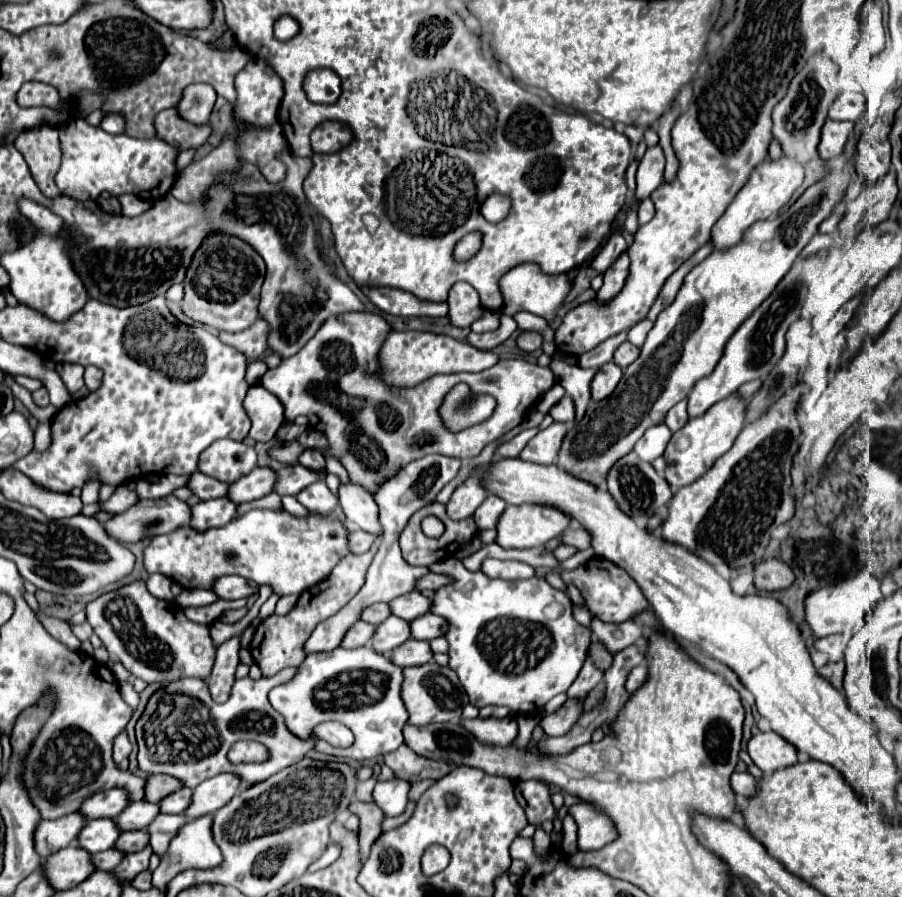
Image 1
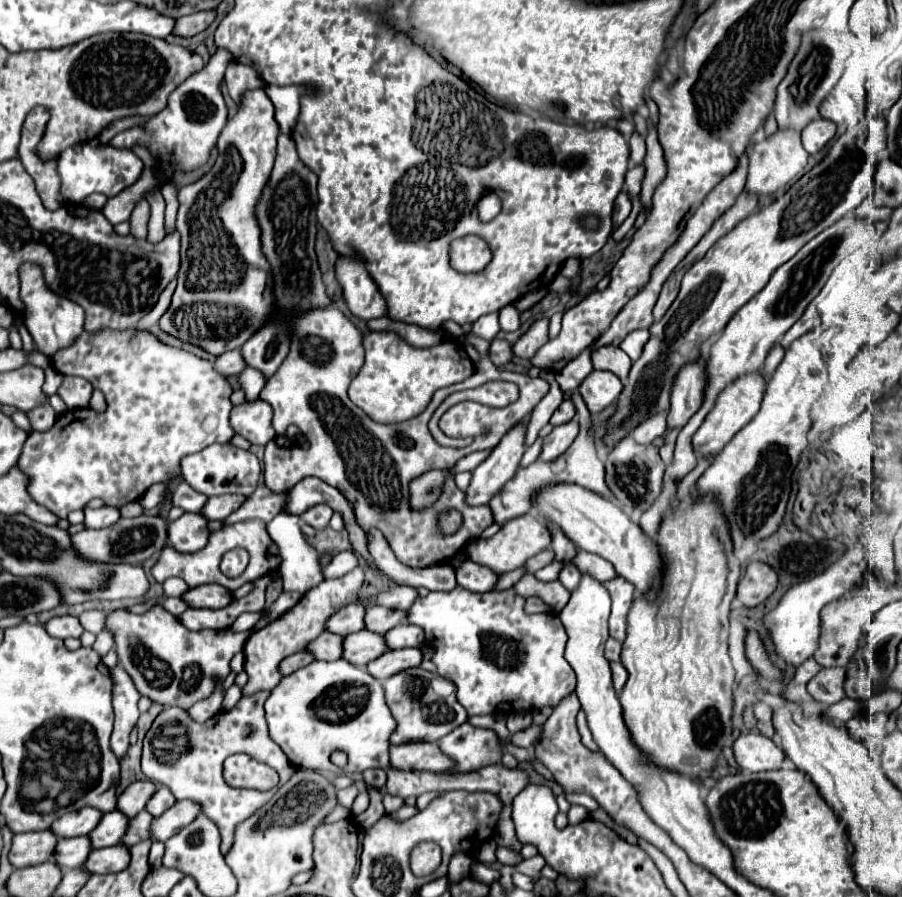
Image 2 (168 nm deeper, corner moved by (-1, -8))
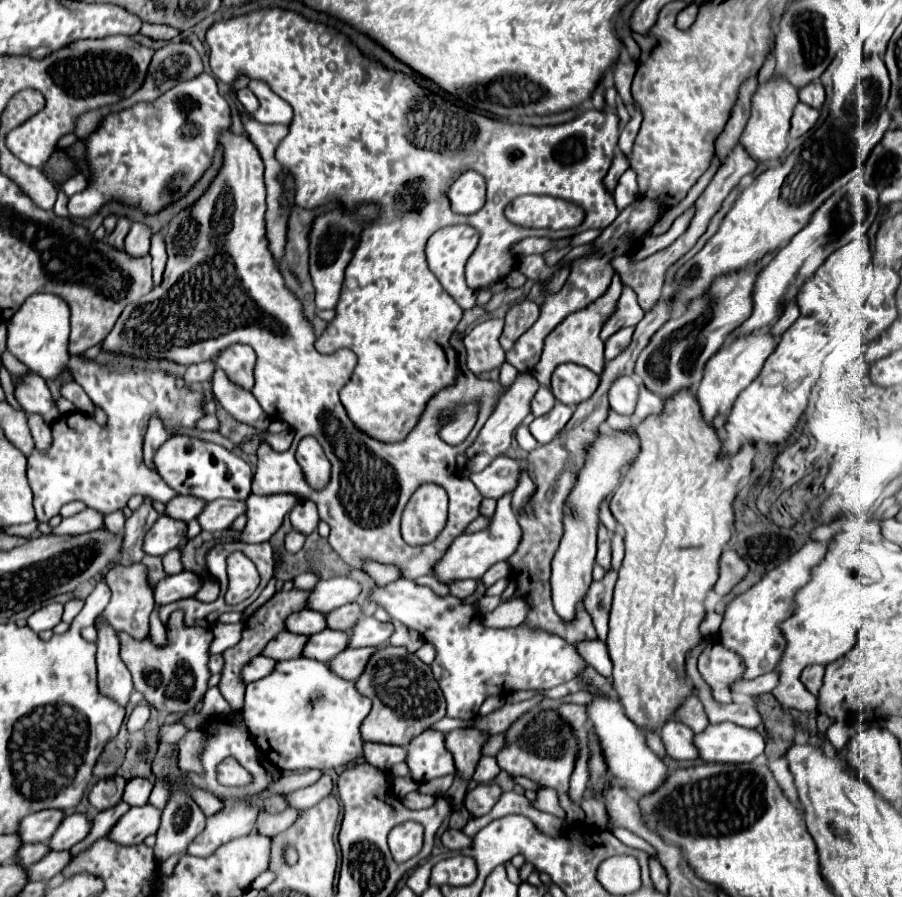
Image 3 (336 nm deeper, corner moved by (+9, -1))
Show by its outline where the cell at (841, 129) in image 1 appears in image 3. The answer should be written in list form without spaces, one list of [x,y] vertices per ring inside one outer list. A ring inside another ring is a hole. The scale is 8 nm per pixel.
[[[798,102],[796,108],[794,108],[794,116],[792,116],[792,128],[790,128],[790,138],[800,138],[802,134],[806,134],[818,120],[818,110],[804,104],[804,102]]]

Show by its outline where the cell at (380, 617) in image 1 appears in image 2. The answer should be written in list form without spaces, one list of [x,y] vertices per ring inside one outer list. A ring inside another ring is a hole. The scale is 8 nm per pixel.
[[[352,603],[342,611],[338,611],[334,617],[330,617],[328,631],[334,631],[338,635],[350,635],[350,633],[362,631],[366,627],[364,615],[366,615],[366,609],[360,603]]]

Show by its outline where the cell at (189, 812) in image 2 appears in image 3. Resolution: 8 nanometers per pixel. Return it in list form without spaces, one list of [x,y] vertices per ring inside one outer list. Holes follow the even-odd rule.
[[[140,806],[140,808],[130,808],[108,832],[108,840],[120,844],[120,846],[130,846],[130,844],[140,844],[148,834],[156,834],[160,826],[160,810],[154,810],[152,806]]]

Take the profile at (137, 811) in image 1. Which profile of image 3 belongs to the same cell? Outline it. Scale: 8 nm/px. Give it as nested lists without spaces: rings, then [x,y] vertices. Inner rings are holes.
[[[72,814],[62,820],[62,824],[56,828],[56,832],[46,844],[54,852],[70,850],[76,842],[86,838],[88,828],[90,828],[90,818],[86,814]]]

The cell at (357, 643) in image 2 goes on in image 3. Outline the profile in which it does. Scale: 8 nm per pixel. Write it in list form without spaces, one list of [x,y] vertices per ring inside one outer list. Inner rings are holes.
[[[326,628],[318,634],[308,636],[302,656],[318,660],[318,662],[328,662],[328,660],[332,660],[332,656],[342,652],[346,646],[348,646],[348,634],[332,632],[330,628]]]

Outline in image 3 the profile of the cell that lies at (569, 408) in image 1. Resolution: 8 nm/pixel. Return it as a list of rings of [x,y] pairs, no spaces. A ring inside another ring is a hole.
[[[540,386],[540,390],[536,392],[536,396],[532,398],[532,414],[534,416],[544,416],[544,414],[548,414],[550,410],[552,410],[552,404],[554,404],[556,400],[554,400],[554,396],[552,396],[552,392],[548,390],[548,388],[544,388],[544,386]]]

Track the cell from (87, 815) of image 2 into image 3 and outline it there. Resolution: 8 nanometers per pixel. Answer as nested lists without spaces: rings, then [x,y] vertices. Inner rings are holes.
[[[40,810],[40,812],[24,816],[18,828],[20,842],[22,844],[46,842],[48,836],[52,836],[52,832],[58,828],[62,818],[64,818],[62,810]]]

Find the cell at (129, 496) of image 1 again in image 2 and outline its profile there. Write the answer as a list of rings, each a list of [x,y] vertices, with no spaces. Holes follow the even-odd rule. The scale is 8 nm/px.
[[[104,505],[100,509],[84,509],[84,523],[88,529],[102,529],[102,527],[110,527],[112,523],[116,523],[120,519],[120,509],[118,507],[110,507]]]

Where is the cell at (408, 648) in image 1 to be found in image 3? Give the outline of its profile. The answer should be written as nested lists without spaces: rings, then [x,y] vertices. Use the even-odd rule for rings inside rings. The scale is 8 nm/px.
[[[348,648],[340,654],[336,654],[328,662],[328,666],[336,676],[354,682],[356,676],[360,676],[360,672],[364,670],[364,660],[368,660],[370,652],[376,652],[376,648],[356,648],[356,650]]]

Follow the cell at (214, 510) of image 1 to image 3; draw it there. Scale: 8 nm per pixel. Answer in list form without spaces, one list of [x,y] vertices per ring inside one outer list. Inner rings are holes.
[[[160,516],[146,532],[142,550],[150,556],[164,556],[172,548],[180,546],[180,542],[184,540],[184,530],[186,530],[186,524]]]

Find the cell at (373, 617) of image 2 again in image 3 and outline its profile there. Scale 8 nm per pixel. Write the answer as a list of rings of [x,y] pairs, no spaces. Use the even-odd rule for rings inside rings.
[[[344,604],[340,608],[334,608],[332,612],[326,614],[326,626],[332,630],[340,630],[340,632],[348,632],[352,628],[352,624],[356,624],[356,620],[360,618],[360,608],[358,604]]]

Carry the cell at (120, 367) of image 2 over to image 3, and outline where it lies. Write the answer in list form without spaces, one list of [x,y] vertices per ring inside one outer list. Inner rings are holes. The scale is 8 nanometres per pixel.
[[[80,356],[70,358],[68,370],[74,374],[74,380],[82,388],[86,388],[86,394],[90,396],[90,400],[106,412],[108,426],[102,428],[92,418],[88,418],[86,414],[80,414],[80,412],[68,414],[52,426],[52,436],[54,436],[52,448],[48,452],[34,450],[28,456],[28,482],[30,482],[32,494],[34,494],[36,520],[48,522],[52,516],[56,516],[60,512],[60,508],[64,504],[68,504],[72,500],[84,502],[88,508],[94,508],[102,516],[108,516],[110,512],[116,512],[116,510],[124,510],[128,500],[134,494],[140,494],[144,498],[154,498],[154,500],[166,504],[166,500],[170,500],[176,494],[160,480],[160,476],[156,476],[156,472],[150,472],[146,468],[146,464],[142,462],[144,428],[146,428],[148,416],[152,416],[152,412],[160,412],[160,418],[164,424],[170,424],[170,426],[182,424],[182,426],[194,428],[196,420],[204,416],[202,404],[200,404],[202,396],[188,388],[178,388],[176,376],[164,374],[164,372],[142,372],[142,374],[122,372],[122,374],[118,374],[118,372],[108,372],[106,366],[100,366],[100,364],[80,358]]]

